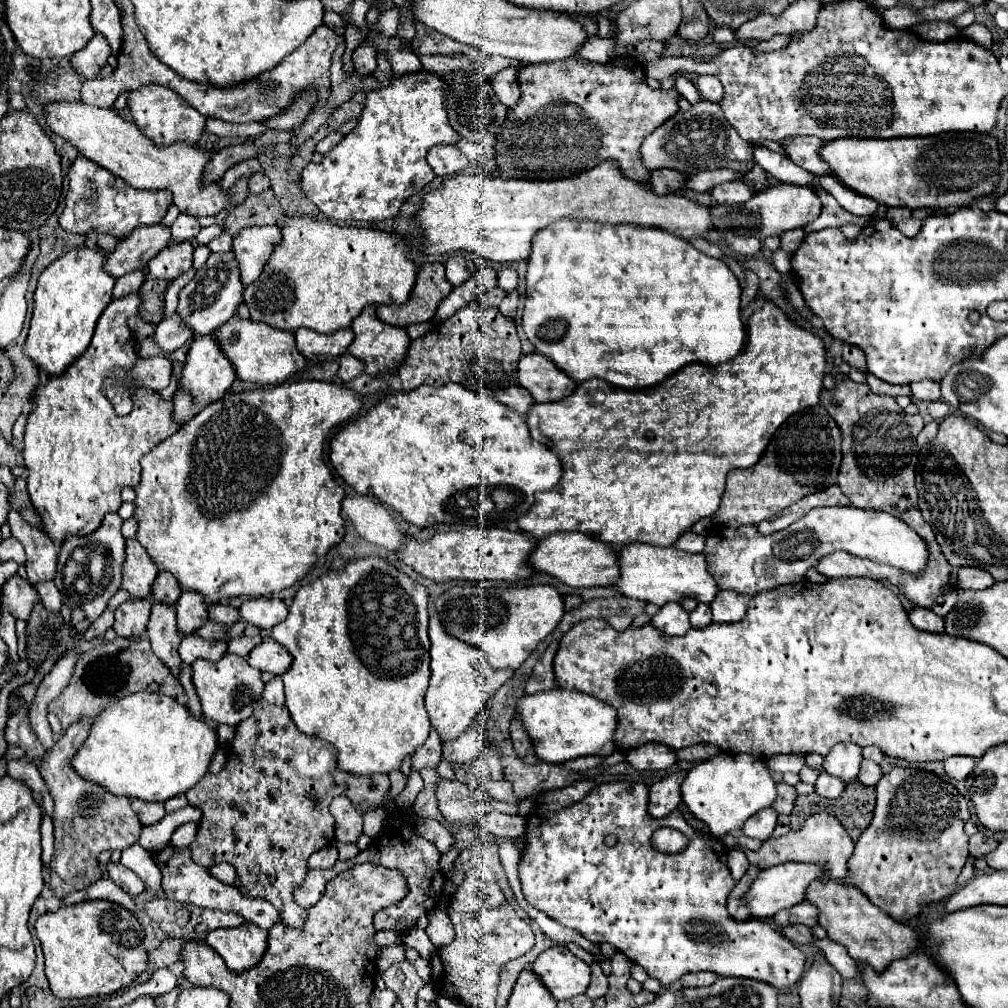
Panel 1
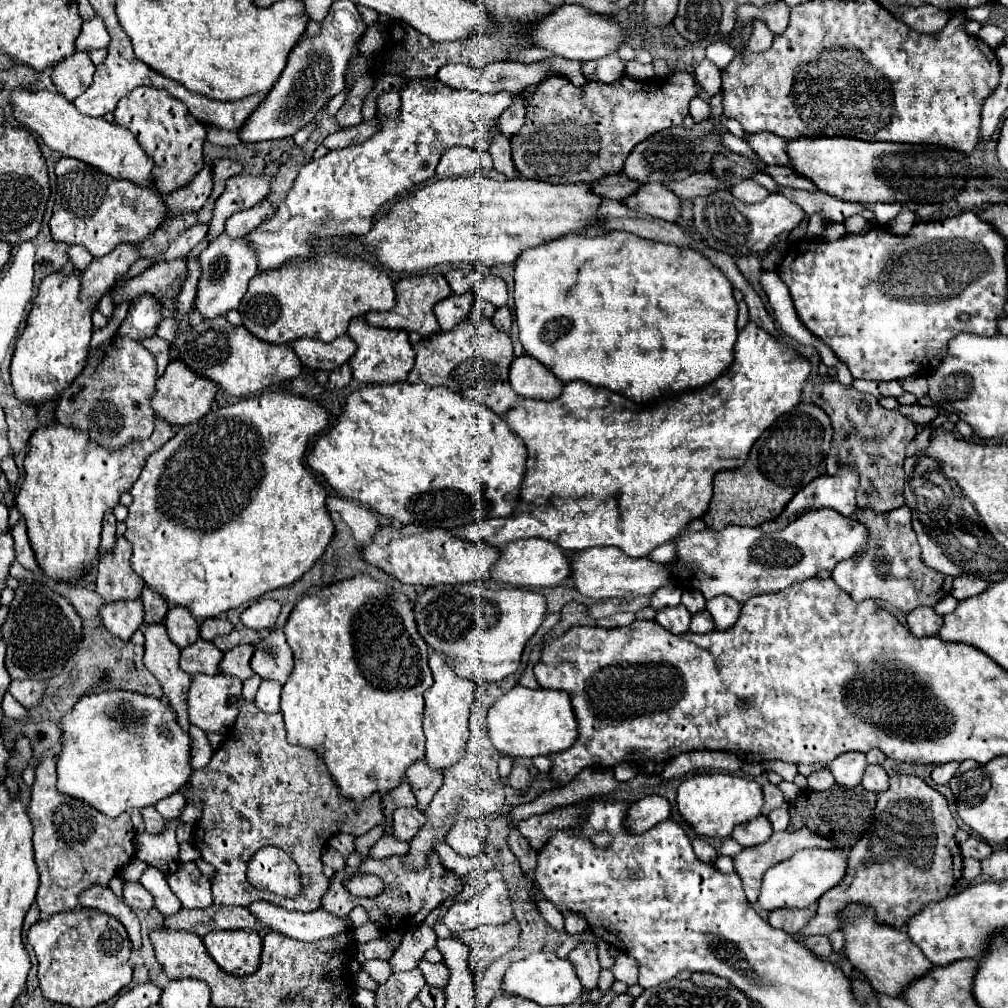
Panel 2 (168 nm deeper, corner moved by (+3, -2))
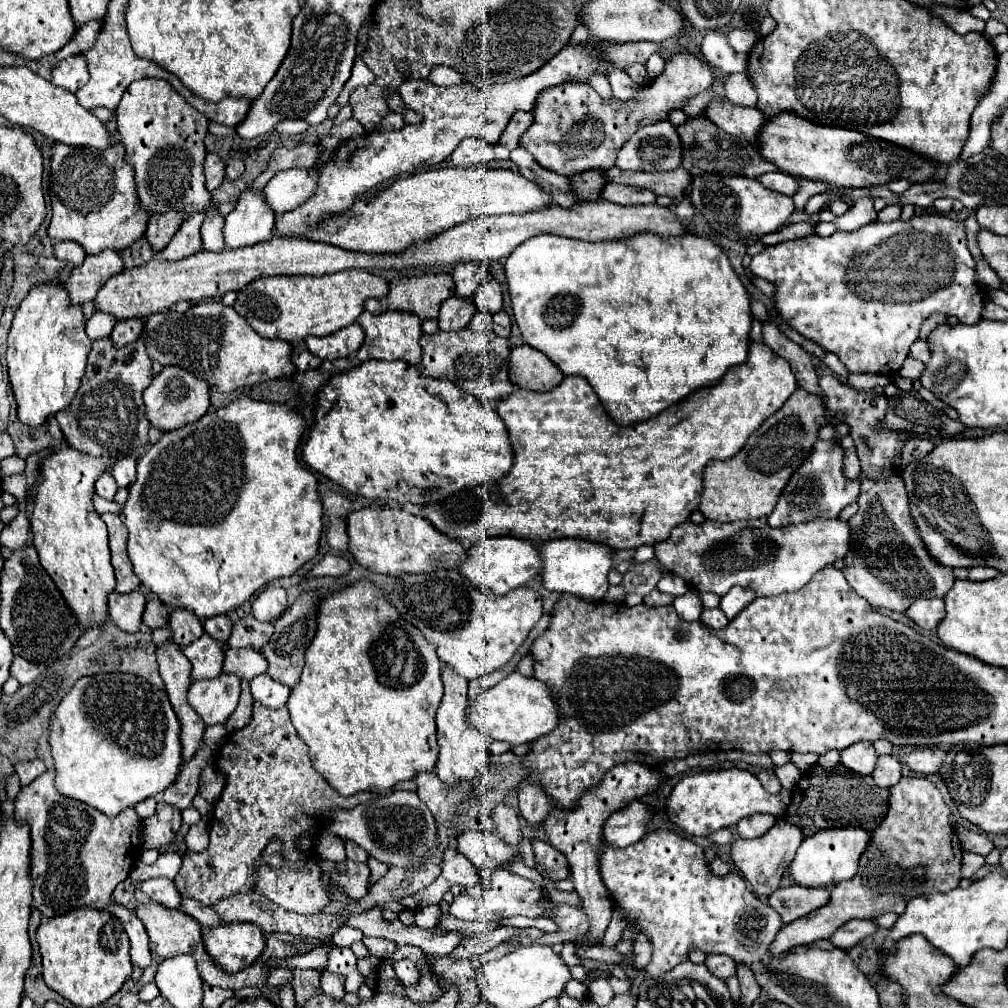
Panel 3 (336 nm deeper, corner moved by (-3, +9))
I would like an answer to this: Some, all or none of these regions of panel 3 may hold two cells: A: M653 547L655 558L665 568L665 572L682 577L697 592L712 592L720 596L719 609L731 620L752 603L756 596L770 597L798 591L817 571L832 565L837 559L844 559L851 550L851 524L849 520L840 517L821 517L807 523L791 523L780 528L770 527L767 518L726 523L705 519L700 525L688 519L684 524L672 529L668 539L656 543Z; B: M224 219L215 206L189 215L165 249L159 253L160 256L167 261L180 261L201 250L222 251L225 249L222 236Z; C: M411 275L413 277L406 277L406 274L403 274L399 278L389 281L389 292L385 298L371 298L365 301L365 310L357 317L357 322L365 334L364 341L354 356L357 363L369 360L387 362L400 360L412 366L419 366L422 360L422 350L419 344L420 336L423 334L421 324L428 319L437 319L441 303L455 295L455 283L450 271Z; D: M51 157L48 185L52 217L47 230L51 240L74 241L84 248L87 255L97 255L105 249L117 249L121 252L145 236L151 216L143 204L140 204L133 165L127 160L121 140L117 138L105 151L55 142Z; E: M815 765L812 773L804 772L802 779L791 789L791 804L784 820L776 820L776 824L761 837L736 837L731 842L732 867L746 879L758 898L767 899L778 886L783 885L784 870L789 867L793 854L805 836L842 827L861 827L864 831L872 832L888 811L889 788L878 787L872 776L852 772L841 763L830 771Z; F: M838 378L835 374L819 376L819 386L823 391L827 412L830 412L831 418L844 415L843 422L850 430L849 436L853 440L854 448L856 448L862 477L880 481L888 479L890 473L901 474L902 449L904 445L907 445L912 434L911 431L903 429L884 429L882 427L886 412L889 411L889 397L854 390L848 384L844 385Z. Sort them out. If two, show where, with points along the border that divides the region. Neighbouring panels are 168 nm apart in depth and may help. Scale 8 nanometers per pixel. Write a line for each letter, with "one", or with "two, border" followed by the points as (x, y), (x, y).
A: two, border (756, 595), (750, 588), (735, 585), (720, 596)
B: two, border (207, 210), (200, 228), (201, 249)
C: two, border (365, 310), (373, 314), (386, 310), (407, 311), (416, 315), (422, 321)
D: one
E: two, border (784, 820), (797, 824), (805, 835)
F: one

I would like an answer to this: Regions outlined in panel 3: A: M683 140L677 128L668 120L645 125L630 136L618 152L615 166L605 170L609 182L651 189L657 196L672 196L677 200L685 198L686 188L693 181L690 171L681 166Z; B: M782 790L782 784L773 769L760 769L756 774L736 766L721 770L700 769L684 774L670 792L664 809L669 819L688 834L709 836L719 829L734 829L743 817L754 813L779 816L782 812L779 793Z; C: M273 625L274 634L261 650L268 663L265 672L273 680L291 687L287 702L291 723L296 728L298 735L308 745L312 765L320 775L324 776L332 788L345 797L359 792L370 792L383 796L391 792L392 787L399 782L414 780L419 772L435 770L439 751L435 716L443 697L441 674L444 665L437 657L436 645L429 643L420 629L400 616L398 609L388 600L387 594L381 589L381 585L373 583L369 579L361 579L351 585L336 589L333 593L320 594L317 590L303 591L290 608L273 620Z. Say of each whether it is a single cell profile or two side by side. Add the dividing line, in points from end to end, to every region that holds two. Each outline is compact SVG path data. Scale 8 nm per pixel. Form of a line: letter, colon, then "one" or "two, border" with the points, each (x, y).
A: two, border (614, 166), (628, 170), (647, 171), (670, 170), (681, 166)
B: two, border (756, 773), (758, 780), (766, 790), (778, 794)
C: two, border (320, 594), (315, 613), (315, 632), (305, 650), (304, 664), (292, 688)

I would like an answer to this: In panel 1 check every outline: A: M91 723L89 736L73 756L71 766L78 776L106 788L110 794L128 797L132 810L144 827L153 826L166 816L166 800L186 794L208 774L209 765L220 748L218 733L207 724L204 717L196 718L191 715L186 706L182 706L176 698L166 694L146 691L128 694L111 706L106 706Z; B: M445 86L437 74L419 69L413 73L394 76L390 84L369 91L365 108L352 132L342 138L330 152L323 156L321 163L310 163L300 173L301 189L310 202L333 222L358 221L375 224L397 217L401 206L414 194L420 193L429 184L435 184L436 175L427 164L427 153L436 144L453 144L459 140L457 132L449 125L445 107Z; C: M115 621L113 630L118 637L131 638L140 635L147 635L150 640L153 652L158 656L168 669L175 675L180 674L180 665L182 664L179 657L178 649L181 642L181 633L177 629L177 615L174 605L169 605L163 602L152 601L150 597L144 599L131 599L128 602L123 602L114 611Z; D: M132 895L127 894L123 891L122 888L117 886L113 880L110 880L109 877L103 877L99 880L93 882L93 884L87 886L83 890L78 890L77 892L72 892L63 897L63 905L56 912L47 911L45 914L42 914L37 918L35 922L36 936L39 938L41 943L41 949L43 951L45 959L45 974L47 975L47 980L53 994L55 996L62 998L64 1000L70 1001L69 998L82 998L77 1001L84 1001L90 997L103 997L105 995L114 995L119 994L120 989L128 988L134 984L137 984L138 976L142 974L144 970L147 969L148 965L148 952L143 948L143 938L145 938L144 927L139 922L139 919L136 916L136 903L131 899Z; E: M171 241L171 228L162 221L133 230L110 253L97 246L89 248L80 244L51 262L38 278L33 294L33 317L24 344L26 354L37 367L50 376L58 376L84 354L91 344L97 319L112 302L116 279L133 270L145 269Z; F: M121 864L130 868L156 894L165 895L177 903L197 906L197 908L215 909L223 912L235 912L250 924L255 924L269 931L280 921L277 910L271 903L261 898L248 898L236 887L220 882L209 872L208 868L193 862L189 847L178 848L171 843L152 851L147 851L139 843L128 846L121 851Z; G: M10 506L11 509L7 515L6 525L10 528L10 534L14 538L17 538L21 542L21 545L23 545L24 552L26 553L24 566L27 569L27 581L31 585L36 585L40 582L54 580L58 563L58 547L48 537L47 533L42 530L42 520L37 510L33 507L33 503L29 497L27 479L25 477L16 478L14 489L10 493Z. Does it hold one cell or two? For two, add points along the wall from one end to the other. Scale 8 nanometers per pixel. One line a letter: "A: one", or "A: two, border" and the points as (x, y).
A: two, border (128, 797), (146, 800), (164, 802)
B: one
C: two, border (152, 601), (149, 617), (145, 633)
D: two, border (63, 905), (87, 899), (109, 899), (134, 912)
E: two, border (108, 253), (104, 261), (104, 267), (116, 278)
F: two, border (150, 851), (149, 855), (161, 875), (159, 885), (161, 893)
G: two, border (11, 509), (14, 509), (27, 522), (41, 528)

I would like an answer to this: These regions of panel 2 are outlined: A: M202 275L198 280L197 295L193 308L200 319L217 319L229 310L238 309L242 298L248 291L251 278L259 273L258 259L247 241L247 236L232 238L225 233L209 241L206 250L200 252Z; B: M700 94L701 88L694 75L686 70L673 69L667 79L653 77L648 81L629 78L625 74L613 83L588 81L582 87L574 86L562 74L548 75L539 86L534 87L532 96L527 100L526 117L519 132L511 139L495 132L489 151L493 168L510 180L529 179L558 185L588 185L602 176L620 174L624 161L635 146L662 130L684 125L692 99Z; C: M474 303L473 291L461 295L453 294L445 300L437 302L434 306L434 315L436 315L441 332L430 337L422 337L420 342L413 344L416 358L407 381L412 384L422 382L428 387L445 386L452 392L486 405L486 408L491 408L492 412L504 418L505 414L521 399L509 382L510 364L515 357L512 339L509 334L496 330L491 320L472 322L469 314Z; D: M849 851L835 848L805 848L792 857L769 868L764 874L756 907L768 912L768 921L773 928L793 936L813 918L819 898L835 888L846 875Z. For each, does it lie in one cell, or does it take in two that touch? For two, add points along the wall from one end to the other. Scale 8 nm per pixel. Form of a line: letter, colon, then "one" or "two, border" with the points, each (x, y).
A: one
B: two, border (509, 139), (513, 165), (523, 178)
C: two, border (468, 317), (465, 317), (453, 328), (441, 331)
D: two, border (815, 904), (804, 908), (776, 907), (769, 913)

